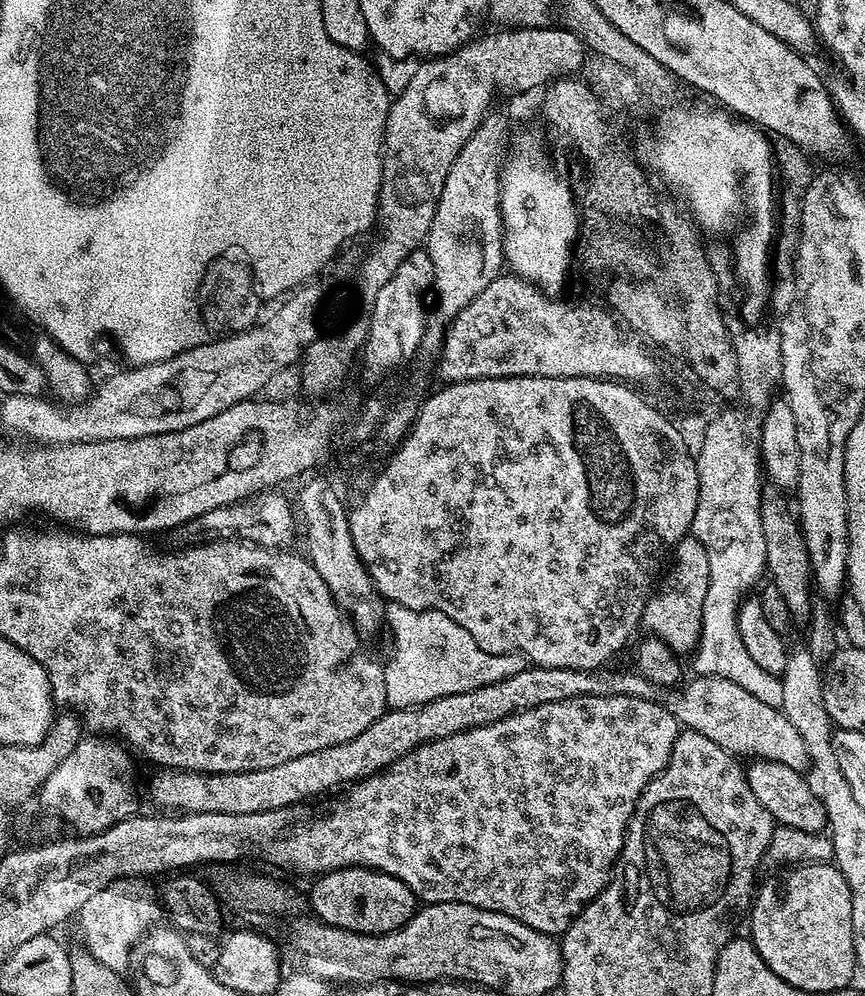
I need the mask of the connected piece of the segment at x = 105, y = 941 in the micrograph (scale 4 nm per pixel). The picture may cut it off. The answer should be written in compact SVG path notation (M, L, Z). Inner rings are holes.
M125 878L110 882L78 913L80 930L85 935L89 955L110 966L110 970L121 974L127 973L128 955L132 947L144 936L144 931L152 924L152 888L147 879Z

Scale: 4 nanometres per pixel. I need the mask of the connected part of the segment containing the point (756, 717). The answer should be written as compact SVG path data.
M697 675L693 679L671 693L670 710L685 729L706 734L710 742L722 746L722 750L737 758L750 756L756 760L782 763L801 773L809 767L806 742L802 742L802 734L790 726L781 709L766 706L742 686L736 686L726 678Z

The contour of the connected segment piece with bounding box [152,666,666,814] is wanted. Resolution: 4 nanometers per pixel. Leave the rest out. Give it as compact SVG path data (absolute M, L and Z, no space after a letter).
M529 666L518 674L506 678L502 682L490 682L490 686L478 686L478 690L466 690L462 694L450 694L442 698L434 698L415 708L394 708L384 713L378 722L366 726L358 738L350 738L350 742L342 742L338 746L326 746L326 750L314 750L310 754L302 754L302 758L290 758L290 762L282 762L278 766L270 766L253 772L235 772L234 774L211 775L207 772L186 772L183 770L160 770L152 780L152 800L161 804L161 809L175 810L180 814L189 812L209 812L210 814L258 814L266 810L278 810L303 805L311 796L320 796L331 788L343 789L358 780L364 780L383 768L388 768L398 758L407 752L414 751L431 740L450 738L459 732L465 732L478 726L490 726L516 712L525 712L538 706L546 706L546 702L562 702L566 698L579 696L633 696L649 700L655 704L664 704L666 690L635 671L616 672L610 676L600 676L599 671L562 670L561 668L538 668Z

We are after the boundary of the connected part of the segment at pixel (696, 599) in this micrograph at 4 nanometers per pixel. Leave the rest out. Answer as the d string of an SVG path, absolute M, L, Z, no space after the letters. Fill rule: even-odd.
M694 535L684 536L673 548L667 568L657 589L649 595L641 627L655 639L663 641L673 652L691 653L700 640L703 604L709 586L710 564L706 548Z

